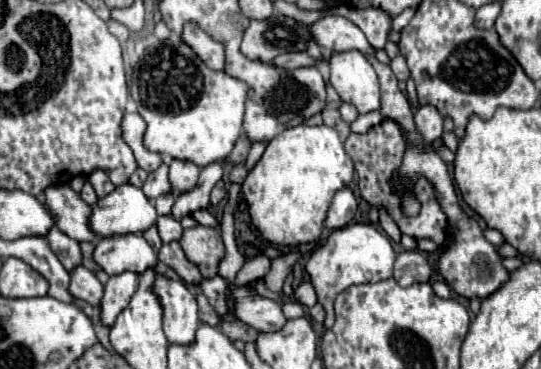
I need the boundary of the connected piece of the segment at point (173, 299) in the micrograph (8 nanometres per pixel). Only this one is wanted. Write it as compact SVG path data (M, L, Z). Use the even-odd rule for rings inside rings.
M156 274L154 294L164 308L164 334L170 344L190 344L198 330L198 306L182 280Z

